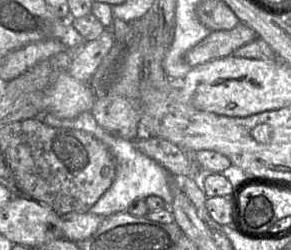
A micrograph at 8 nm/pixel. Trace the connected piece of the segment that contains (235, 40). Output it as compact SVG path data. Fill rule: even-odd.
M241 22L230 30L212 31L186 53L185 61L194 67L213 59L232 55L235 50L257 37L253 29Z

